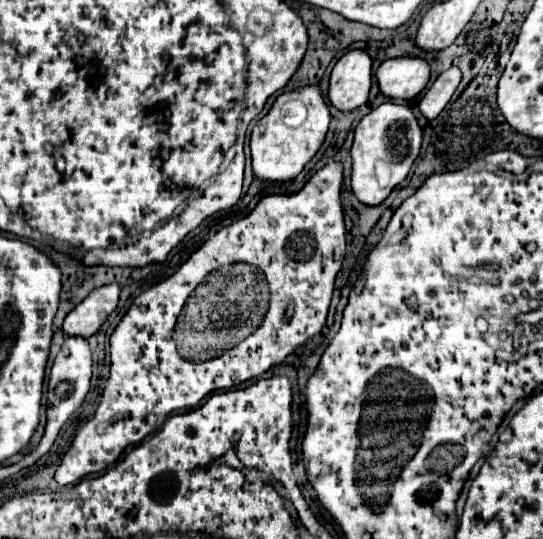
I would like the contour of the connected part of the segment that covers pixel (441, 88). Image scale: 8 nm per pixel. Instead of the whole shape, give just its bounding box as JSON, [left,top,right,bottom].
[418,67,462,121]

